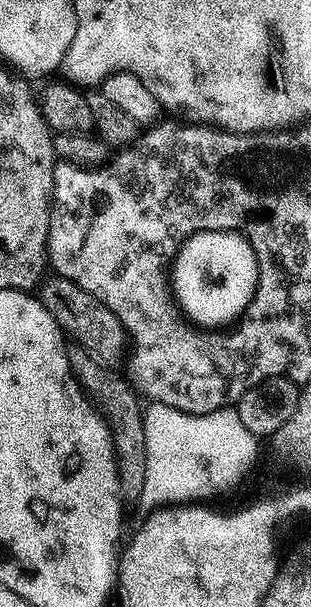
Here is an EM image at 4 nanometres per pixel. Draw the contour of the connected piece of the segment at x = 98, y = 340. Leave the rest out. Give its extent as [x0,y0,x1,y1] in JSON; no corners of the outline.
[40,276,128,367]

